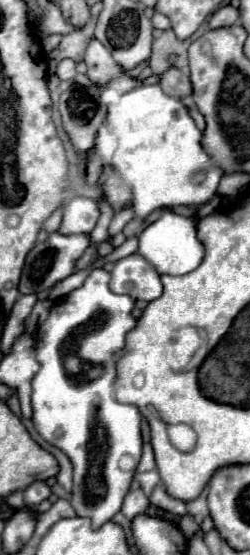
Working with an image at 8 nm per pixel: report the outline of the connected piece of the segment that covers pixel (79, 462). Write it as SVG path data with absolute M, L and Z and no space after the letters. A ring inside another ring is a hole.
M95 269L95 271L91 271L91 275L85 279L85 283L83 283L79 289L71 291L71 293L65 297L63 303L55 305L55 307L51 309L47 321L45 321L45 323L37 329L37 333L35 333L35 341L37 341L37 361L39 361L41 367L39 367L37 375L33 377L33 387L31 387L31 405L33 405L33 417L31 417L31 421L33 421L35 429L37 429L37 433L39 433L47 443L59 447L59 449L71 459L71 463L73 463L73 497L71 497L71 505L73 505L73 509L75 509L75 513L77 513L79 517L89 517L89 519L91 519L93 529L99 529L103 523L111 521L111 517L121 509L121 503L123 503L123 499L125 499L125 495L127 495L127 491L129 491L129 485L131 485L131 481L133 481L135 467L137 467L137 463L139 463L139 459L141 459L141 413L139 413L139 409L133 407L133 405L123 405L123 403L119 403L119 401L115 399L115 391L113 391L113 387L111 387L111 381L91 381L91 367L93 367L93 369L101 369L101 371L115 371L115 355L125 347L125 335L127 335L127 331L131 331L131 327L135 327L135 323L137 323L135 317L131 315L131 311L133 311L133 299L131 299L129 295L115 295L115 293L109 289L107 283L109 283L109 273L103 271L103 269ZM67 345L73 345L75 359L79 359L79 367L77 367L73 373L71 373L67 367L63 367L65 359L69 357L69 355L67 355L67 349L65 349Z

